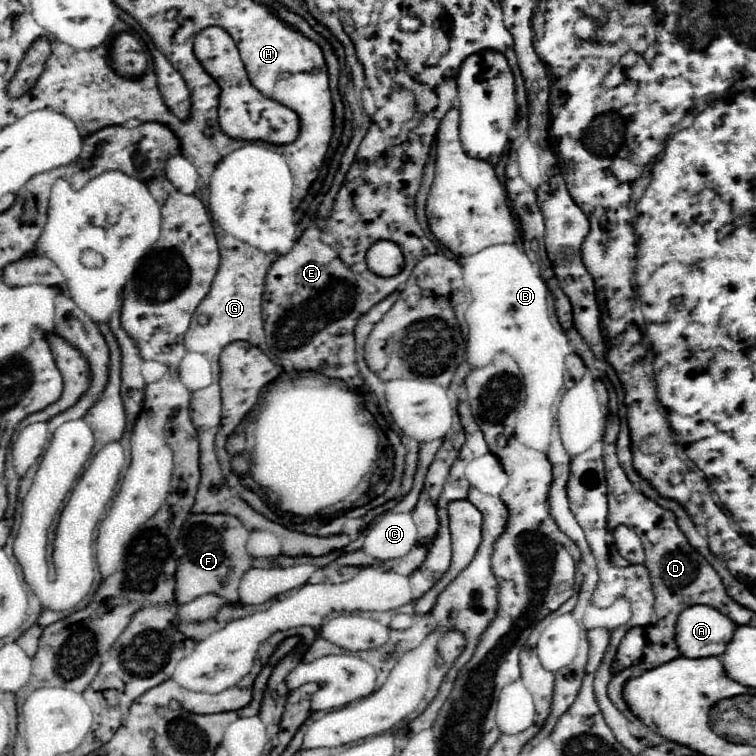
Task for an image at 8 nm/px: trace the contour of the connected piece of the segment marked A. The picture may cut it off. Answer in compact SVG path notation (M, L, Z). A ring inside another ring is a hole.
M689 606L679 614L675 640L683 656L721 656L733 638L737 624L711 606Z

